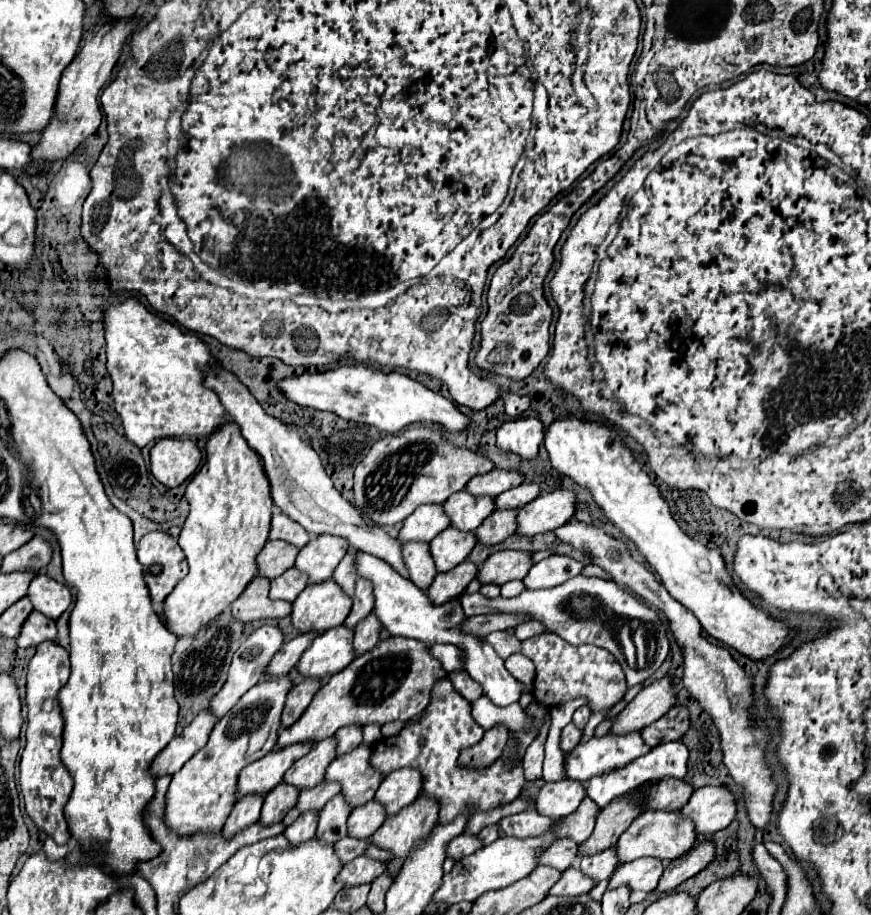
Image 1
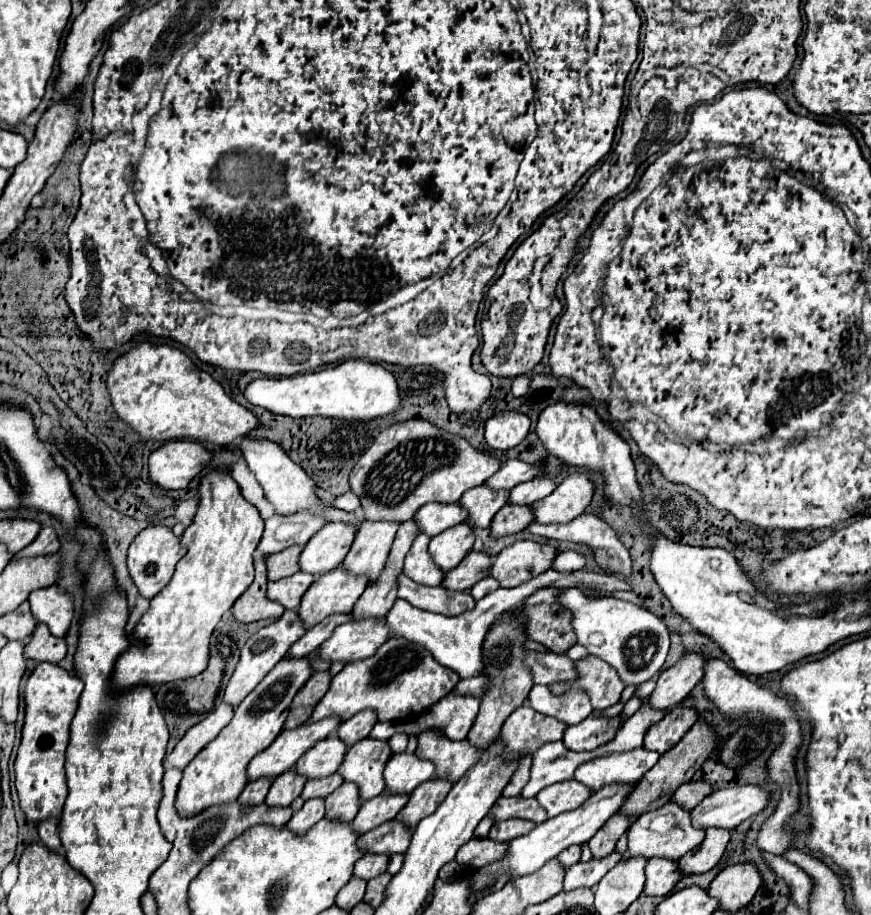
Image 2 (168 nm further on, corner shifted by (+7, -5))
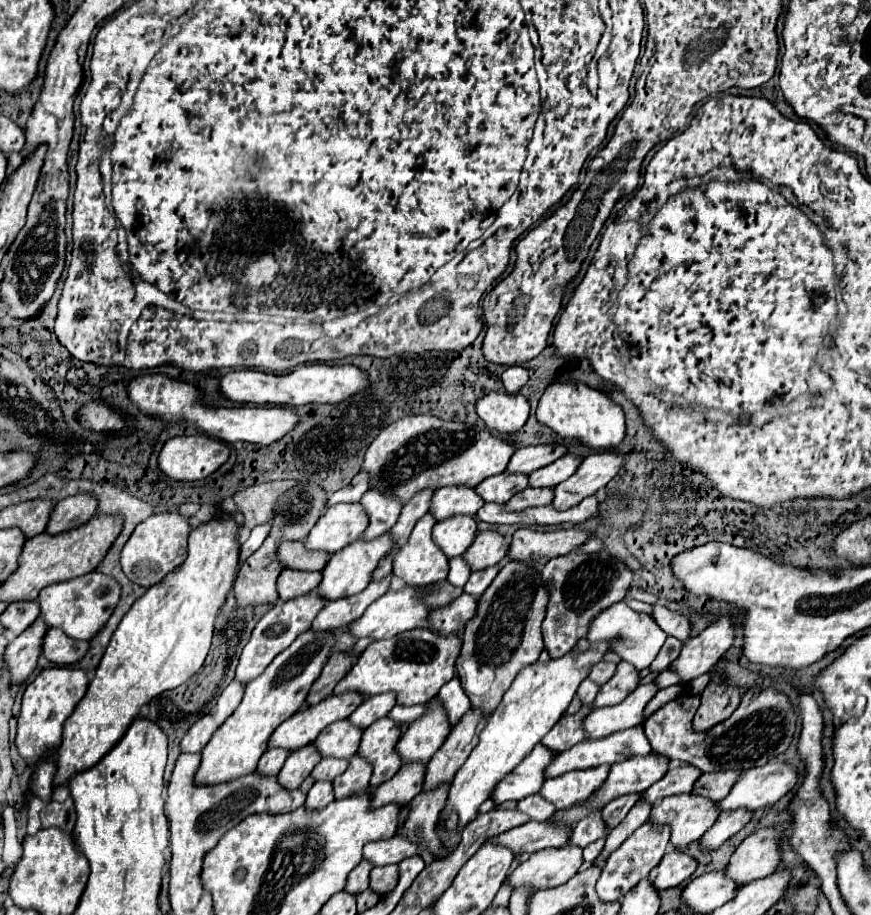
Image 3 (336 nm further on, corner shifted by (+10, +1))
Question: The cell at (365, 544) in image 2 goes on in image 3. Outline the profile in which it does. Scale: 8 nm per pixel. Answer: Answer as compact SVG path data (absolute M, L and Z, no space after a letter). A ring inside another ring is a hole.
M370 489L360 505L364 507L370 523L362 535L362 541L374 541L378 539L382 533L388 533L392 529L392 525L396 523L396 519L400 517L400 509L402 505L398 501L394 501L392 497L384 497L378 491Z

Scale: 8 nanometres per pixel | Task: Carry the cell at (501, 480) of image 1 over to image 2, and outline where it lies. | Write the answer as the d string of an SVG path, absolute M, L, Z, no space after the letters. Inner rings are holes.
M509 459L505 461L505 465L487 481L487 487L493 487L495 491L499 489L513 489L515 485L529 481L533 477L537 477L541 473L541 467L531 465L531 463L523 463L519 459Z

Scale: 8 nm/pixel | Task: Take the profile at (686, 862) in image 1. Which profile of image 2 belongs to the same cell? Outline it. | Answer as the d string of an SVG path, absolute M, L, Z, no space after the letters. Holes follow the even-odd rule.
M711 827L707 831L703 843L697 849L689 851L685 857L679 859L681 873L691 875L691 873L707 873L707 871L711 871L711 867L715 863L719 863L719 859L723 857L729 841L731 841L731 831Z

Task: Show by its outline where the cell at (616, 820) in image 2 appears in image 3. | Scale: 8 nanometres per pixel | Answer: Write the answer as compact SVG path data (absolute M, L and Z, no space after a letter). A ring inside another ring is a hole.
M632 793L632 795L622 795L614 801L610 801L602 809L602 821L606 821L606 829L614 829L628 815L628 811L636 805L638 799L640 799L640 795Z

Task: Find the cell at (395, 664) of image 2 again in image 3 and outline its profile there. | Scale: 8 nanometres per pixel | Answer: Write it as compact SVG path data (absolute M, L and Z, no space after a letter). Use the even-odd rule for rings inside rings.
M412 629L386 641L374 641L362 651L356 665L346 673L344 681L334 687L334 693L340 695L356 691L370 697L392 691L396 693L396 705L426 703L446 681L454 677L460 647L460 637L438 637L430 629Z

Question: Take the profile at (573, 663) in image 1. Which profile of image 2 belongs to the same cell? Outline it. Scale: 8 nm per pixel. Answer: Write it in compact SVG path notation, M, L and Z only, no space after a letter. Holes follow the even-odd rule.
M589 655L587 659L577 661L575 667L577 667L581 677L573 683L555 683L555 685L551 685L553 693L561 693L569 687L581 687L589 693L595 711L605 711L607 707L619 703L625 685L619 679L617 671L613 667L609 667L609 663Z

